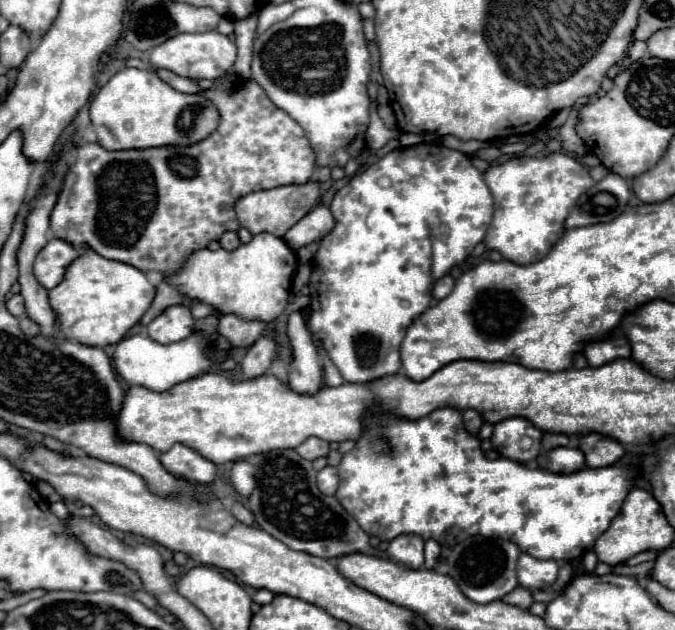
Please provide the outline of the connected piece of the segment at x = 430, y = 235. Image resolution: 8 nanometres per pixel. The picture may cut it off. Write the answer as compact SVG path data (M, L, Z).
M416 144L410 148L396 148L392 152L388 152L384 158L380 158L376 164L368 166L368 170L362 170L358 174L352 176L352 180L340 188L330 204L330 212L334 216L334 228L320 240L320 246L312 258L312 276L308 282L310 288L310 318L308 318L308 330L310 334L322 342L326 354L330 356L330 360L336 364L336 368L340 370L344 382L370 382L376 380L380 376L386 374L396 374L400 372L400 344L402 338L406 334L406 328L412 324L412 320L422 314L432 300L432 266L438 262L438 270L436 276L442 276L450 270L448 260L452 260L452 266L464 262L464 258L474 250L474 246L478 242L482 242L486 228L492 220L492 212L494 212L494 200L490 196L490 190L486 188L486 182L482 180L482 172L478 168L472 166L470 158L458 150L450 150L442 144Z

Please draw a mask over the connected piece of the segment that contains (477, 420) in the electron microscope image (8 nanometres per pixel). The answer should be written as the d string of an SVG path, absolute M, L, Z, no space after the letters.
M464 410L462 412L462 420L464 420L464 428L470 432L470 434L478 434L478 430L480 430L480 426L484 424L482 422L482 418L480 418L480 414L476 412L476 410Z

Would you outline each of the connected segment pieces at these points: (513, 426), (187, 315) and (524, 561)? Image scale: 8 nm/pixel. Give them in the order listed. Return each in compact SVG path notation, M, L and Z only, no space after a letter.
M506 418L494 424L490 440L504 458L522 464L534 460L542 448L542 432L524 418Z
M174 304L174 306L168 306L162 314L158 314L148 324L148 336L160 344L178 342L178 340L190 336L194 322L196 320L190 312L190 306Z
M520 554L518 560L518 582L528 590L544 590L554 584L558 576L556 560L538 560L530 554Z

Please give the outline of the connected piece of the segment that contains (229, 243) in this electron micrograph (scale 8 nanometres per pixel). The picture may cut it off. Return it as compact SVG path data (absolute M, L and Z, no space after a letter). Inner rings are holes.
M226 232L222 238L220 238L220 246L224 248L224 250L236 250L238 246L240 246L242 242L238 240L238 234L236 232Z

